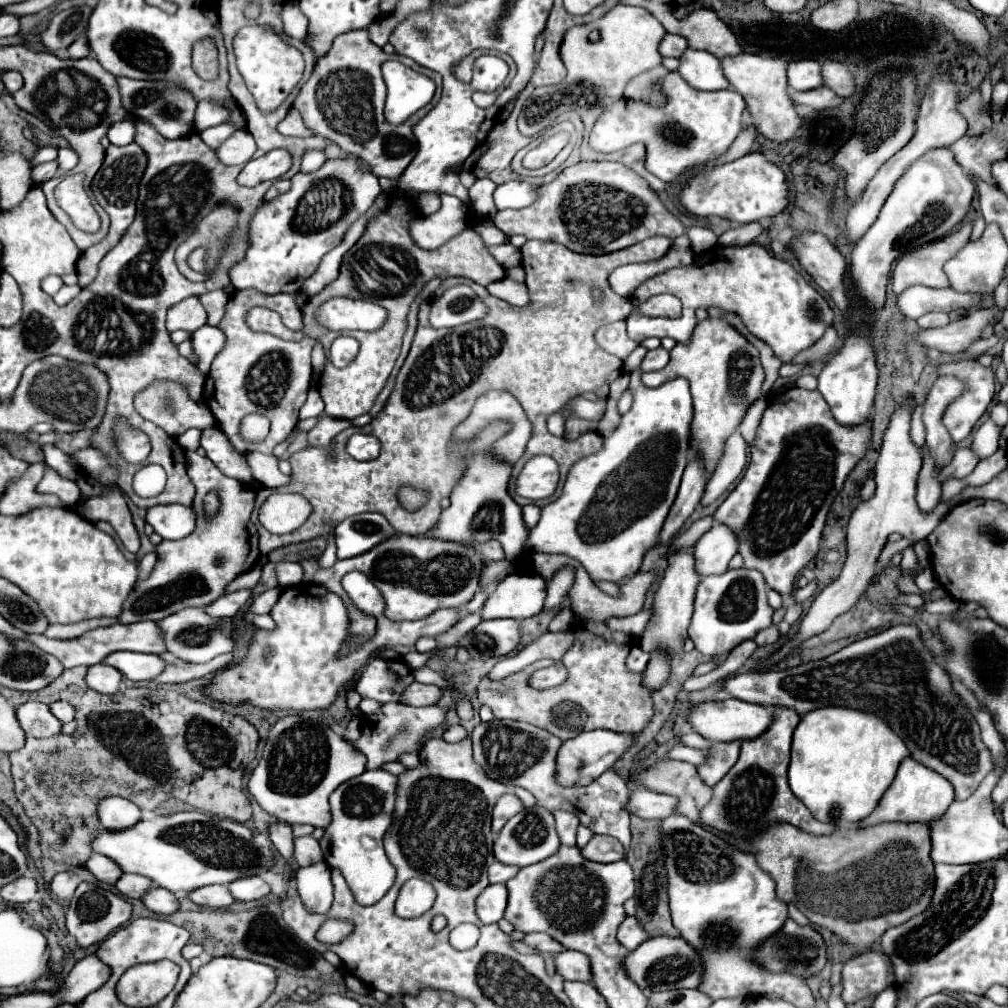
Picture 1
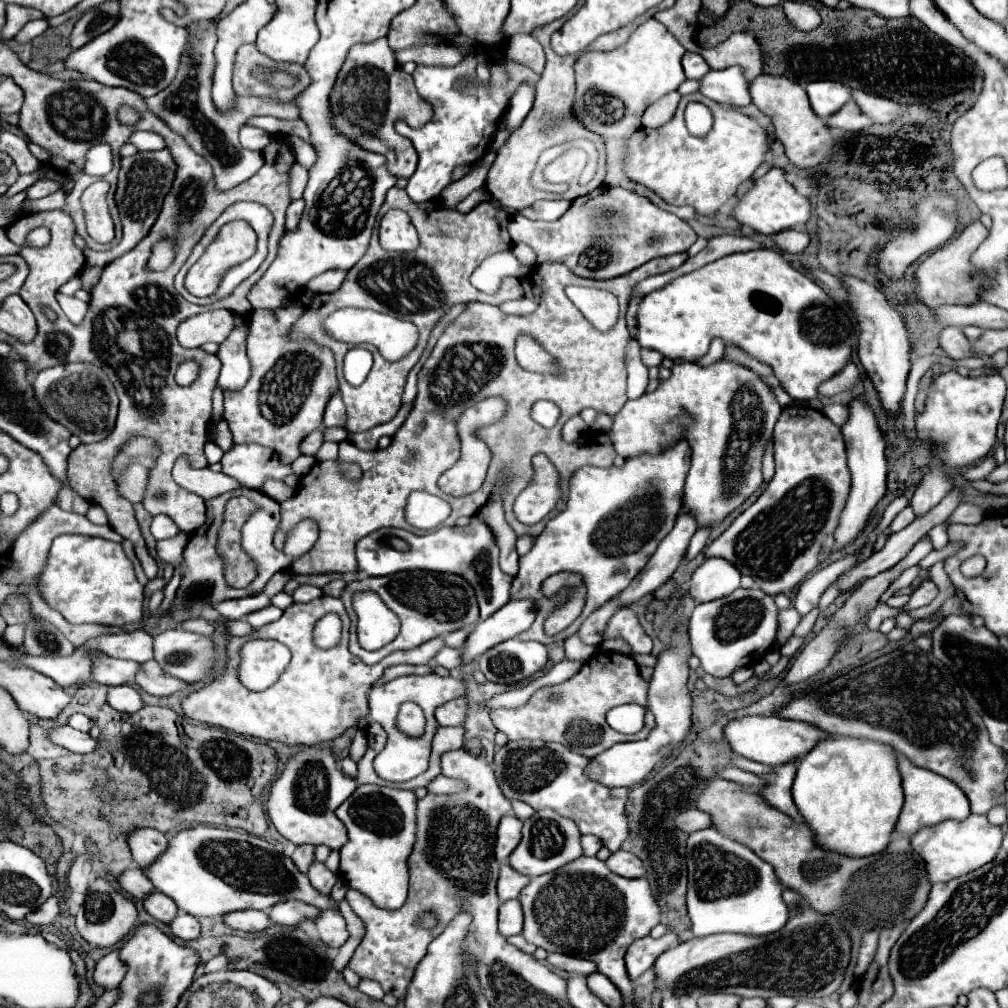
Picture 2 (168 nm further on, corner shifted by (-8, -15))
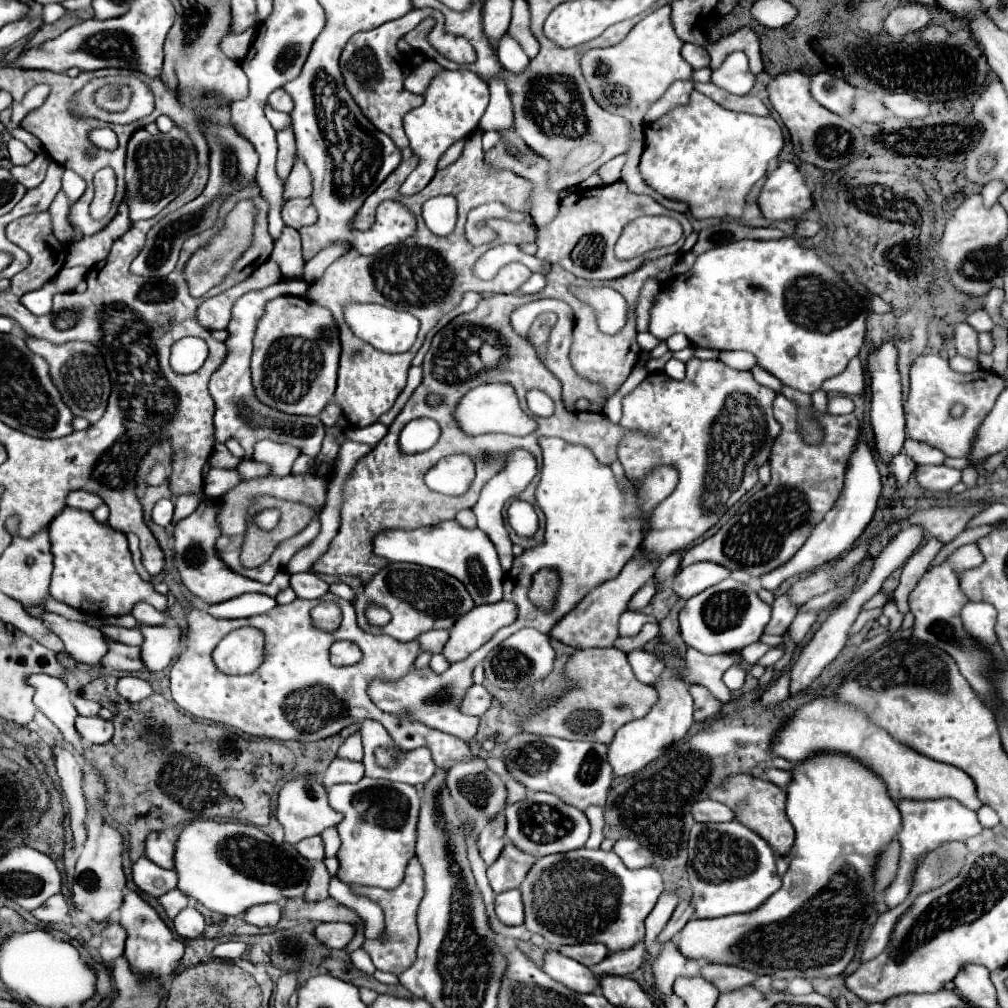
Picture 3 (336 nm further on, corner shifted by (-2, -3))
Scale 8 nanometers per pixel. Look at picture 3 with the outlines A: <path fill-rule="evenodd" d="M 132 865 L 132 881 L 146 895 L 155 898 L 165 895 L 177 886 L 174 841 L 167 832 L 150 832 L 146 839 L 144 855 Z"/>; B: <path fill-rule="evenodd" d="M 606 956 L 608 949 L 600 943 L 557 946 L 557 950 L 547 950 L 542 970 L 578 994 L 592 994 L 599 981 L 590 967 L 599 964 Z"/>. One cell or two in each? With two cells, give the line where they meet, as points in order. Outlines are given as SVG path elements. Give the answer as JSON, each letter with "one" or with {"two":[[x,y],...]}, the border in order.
{"A":{"two":[[143,855],[162,867],[173,869]]},"B":{"two":[[556,951],[573,959],[589,967]]}}

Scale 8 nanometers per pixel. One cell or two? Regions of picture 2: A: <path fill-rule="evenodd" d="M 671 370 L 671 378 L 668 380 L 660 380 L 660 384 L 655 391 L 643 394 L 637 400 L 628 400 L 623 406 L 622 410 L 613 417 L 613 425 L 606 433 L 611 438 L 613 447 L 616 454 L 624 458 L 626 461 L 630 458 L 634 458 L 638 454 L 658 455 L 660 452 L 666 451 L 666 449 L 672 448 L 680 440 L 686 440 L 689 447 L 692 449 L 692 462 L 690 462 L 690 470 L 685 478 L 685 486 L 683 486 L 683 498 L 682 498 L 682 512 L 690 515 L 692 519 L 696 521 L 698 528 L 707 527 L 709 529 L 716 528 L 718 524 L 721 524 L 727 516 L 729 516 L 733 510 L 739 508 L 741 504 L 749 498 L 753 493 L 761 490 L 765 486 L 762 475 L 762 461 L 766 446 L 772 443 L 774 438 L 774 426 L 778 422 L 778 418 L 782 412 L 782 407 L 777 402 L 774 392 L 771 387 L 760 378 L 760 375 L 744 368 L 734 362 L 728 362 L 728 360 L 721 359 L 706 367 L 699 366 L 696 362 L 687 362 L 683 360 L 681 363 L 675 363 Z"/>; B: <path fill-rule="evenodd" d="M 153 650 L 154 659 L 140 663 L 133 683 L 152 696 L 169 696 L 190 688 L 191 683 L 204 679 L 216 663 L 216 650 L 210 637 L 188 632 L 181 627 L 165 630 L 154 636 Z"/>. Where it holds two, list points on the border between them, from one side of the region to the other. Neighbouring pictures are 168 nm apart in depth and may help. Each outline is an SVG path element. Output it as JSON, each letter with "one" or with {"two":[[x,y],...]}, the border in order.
{"A":"one","B":{"two":[[155,659],[158,665],[168,674],[190,683]]}}

